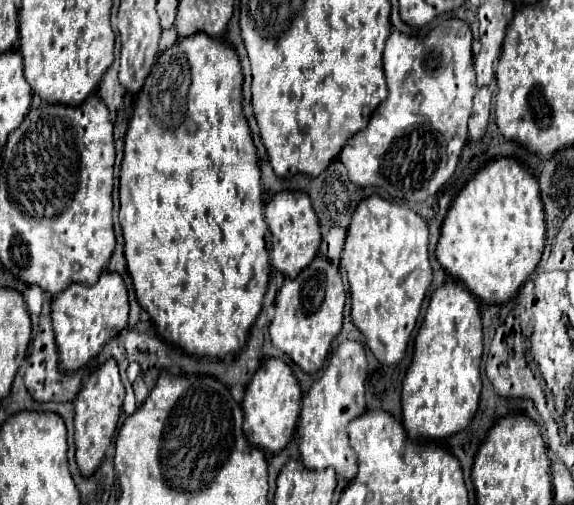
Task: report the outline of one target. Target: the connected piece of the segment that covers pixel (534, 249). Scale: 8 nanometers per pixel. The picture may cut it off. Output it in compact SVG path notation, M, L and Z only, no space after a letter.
M500 157L490 161L480 171L476 171L464 185L464 189L456 195L442 225L436 257L440 265L446 269L446 273L450 273L454 279L460 279L474 297L494 305L510 301L518 293L518 289L526 283L528 275L536 269L542 257L544 241L546 241L546 223L536 177L516 159Z

